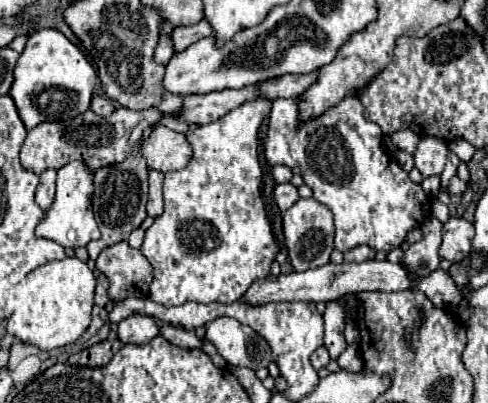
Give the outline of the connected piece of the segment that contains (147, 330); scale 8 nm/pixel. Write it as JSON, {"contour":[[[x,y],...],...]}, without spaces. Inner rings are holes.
{"contour":[[[133,313],[133,315],[129,315],[127,319],[123,319],[119,323],[117,337],[123,343],[143,345],[143,343],[151,341],[157,333],[159,333],[159,327],[157,327],[157,323],[155,323],[153,317],[141,315],[141,313]]]}

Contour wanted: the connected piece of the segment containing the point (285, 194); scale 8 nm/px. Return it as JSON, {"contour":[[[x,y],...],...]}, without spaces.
{"contour":[[[281,183],[281,185],[277,185],[275,191],[273,191],[273,197],[275,197],[275,203],[277,203],[277,207],[279,207],[281,211],[287,211],[287,209],[299,199],[297,187],[293,187],[291,183]]]}

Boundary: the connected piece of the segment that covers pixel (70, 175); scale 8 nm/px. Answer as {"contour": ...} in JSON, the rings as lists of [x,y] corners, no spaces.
{"contour":[[[71,161],[57,171],[57,195],[51,209],[45,213],[45,219],[37,225],[37,235],[51,239],[63,247],[85,247],[89,241],[99,239],[99,225],[91,211],[93,195],[93,173],[85,167],[83,161]]]}

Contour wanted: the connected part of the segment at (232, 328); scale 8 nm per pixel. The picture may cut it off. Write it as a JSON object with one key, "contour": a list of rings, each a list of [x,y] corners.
{"contour":[[[219,317],[209,323],[205,337],[233,367],[249,367],[257,371],[261,367],[269,367],[271,363],[269,343],[251,327],[231,317]]]}

